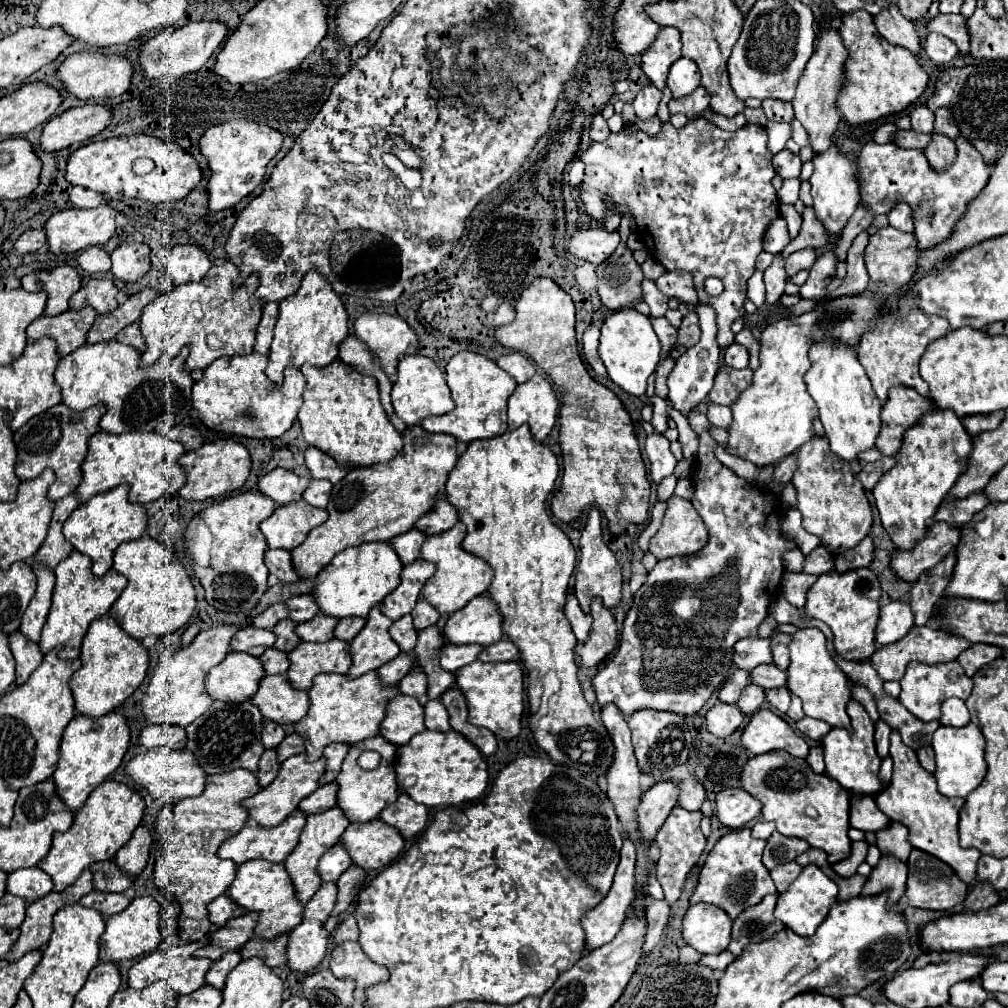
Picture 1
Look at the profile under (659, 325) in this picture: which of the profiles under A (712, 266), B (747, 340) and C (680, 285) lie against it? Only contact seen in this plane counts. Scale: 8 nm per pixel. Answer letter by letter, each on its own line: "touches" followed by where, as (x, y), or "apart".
A: apart
B: apart
C: apart

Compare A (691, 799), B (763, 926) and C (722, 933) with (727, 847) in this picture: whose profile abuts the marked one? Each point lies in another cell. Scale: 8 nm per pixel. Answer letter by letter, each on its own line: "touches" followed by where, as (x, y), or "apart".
A: apart
B: touches (755, 905)
C: touches (715, 906)

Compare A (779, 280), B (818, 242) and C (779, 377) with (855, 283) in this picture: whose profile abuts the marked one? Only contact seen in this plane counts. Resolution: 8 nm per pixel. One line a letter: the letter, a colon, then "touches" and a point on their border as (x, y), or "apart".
A: apart
B: apart
C: touches (842, 297)

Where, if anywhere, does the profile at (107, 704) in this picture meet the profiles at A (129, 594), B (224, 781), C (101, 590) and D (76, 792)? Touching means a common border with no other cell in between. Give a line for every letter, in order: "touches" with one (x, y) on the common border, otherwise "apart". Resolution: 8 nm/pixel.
A: touches (123, 629)
B: apart
C: touches (87, 631)
D: touches (96, 718)

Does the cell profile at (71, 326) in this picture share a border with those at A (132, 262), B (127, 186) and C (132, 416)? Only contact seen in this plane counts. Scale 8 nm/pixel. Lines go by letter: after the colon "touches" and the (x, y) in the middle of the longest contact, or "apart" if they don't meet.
A: apart
B: apart
C: touches (73, 350)

